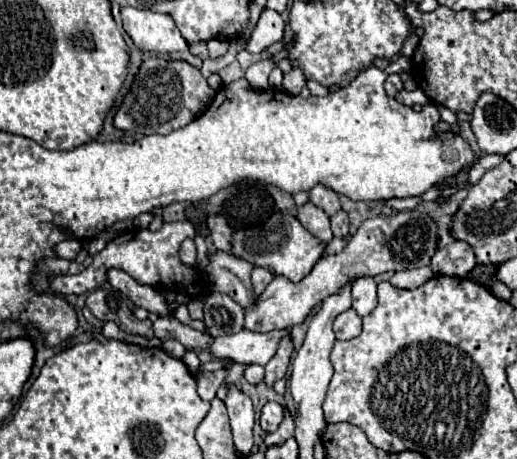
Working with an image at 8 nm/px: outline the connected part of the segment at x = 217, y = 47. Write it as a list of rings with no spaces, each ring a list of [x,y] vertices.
[[[212,39],[212,41],[208,43],[208,51],[210,51],[210,57],[212,57],[212,59],[222,57],[222,55],[226,55],[226,51],[228,51],[228,41]]]

